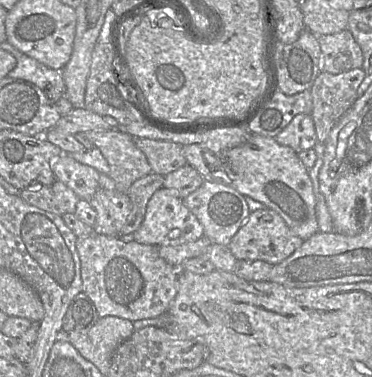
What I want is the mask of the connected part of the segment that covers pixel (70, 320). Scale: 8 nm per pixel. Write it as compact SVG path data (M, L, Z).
M82 291L72 299L67 308L63 318L63 333L88 330L99 318L94 303Z

